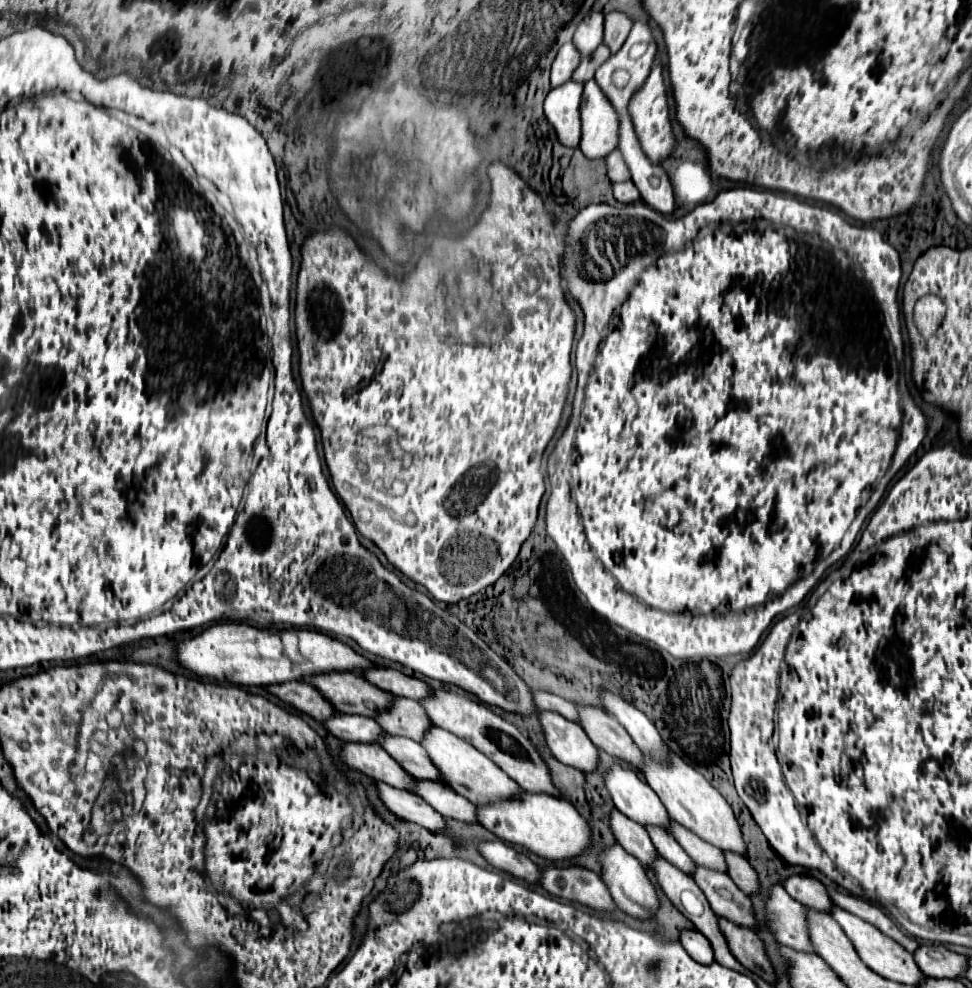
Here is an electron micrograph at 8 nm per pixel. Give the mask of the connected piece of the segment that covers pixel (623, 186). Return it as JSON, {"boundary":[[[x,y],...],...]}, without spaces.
{"boundary":[[[623,181],[623,183],[615,183],[613,185],[613,191],[615,191],[615,199],[619,203],[635,203],[641,199],[637,187],[633,185],[633,181]]]}

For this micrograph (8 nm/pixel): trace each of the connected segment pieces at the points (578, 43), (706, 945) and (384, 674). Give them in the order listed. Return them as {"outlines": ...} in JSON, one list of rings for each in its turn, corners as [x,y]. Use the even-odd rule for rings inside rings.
{"outlines":[[[[589,13],[577,27],[573,35],[573,45],[581,53],[581,57],[591,55],[603,41],[603,15]]],[[[685,929],[681,933],[681,943],[685,947],[685,951],[697,961],[697,963],[705,963],[705,965],[711,965],[715,959],[713,959],[713,949],[711,949],[711,943],[699,933],[699,931],[689,931]]],[[[375,667],[363,673],[363,677],[371,679],[371,683],[377,683],[377,687],[383,687],[385,691],[391,691],[397,697],[409,697],[415,701],[427,699],[431,695],[431,687],[423,683],[417,677],[409,677],[397,669],[385,669],[385,667]]]]}

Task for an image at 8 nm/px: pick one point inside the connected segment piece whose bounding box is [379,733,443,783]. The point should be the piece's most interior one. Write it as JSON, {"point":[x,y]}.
{"point":[414,759]}

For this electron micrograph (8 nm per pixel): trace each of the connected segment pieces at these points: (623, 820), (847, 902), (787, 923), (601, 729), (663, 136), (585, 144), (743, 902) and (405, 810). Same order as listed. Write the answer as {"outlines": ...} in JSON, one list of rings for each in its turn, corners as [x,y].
{"outlines":[[[[613,811],[611,813],[611,829],[617,837],[617,843],[631,855],[635,855],[635,859],[641,861],[643,867],[651,869],[653,861],[655,861],[655,845],[649,839],[649,833],[635,821],[627,819],[621,811]]],[[[829,889],[829,895],[831,895],[831,899],[833,899],[833,903],[835,903],[837,907],[841,907],[841,909],[845,909],[847,913],[857,915],[859,919],[875,925],[883,935],[887,935],[887,937],[891,937],[893,941],[901,943],[907,951],[911,951],[911,953],[917,951],[919,943],[917,943],[913,937],[901,933],[901,929],[899,929],[879,907],[867,903],[865,899],[853,897],[853,895],[849,895],[849,893],[837,893],[835,889]]],[[[781,885],[773,887],[767,901],[767,911],[773,935],[781,945],[801,953],[815,953],[807,929],[807,909],[799,901],[791,899]]],[[[579,707],[579,713],[581,727],[585,727],[585,733],[599,749],[621,761],[627,761],[639,771],[643,769],[643,755],[639,747],[635,747],[631,735],[613,715],[607,715],[597,707]]],[[[655,61],[653,69],[651,69],[651,75],[647,77],[645,85],[631,99],[629,113],[631,113],[639,143],[643,147],[643,151],[647,153],[647,157],[653,163],[661,163],[663,159],[667,159],[671,155],[673,147],[675,147],[675,139],[673,139],[673,133],[671,133],[671,121],[669,121],[669,109],[667,109],[667,91],[665,91],[659,61]]],[[[591,79],[585,83],[581,101],[581,143],[579,149],[587,159],[607,157],[619,145],[617,111],[603,95],[599,85]]],[[[697,867],[695,873],[693,873],[693,879],[703,889],[711,909],[717,915],[729,919],[731,923],[735,923],[739,927],[757,929],[753,903],[751,903],[749,895],[745,895],[731,881],[731,877],[727,873],[719,873],[719,871]]],[[[377,783],[377,789],[379,789],[379,795],[381,795],[383,803],[387,805],[387,809],[391,809],[395,815],[399,815],[407,821],[413,821],[413,823],[417,823],[429,831],[435,831],[435,833],[447,829],[445,817],[439,815],[419,795],[399,791],[399,789],[391,789],[385,783]]]]}

